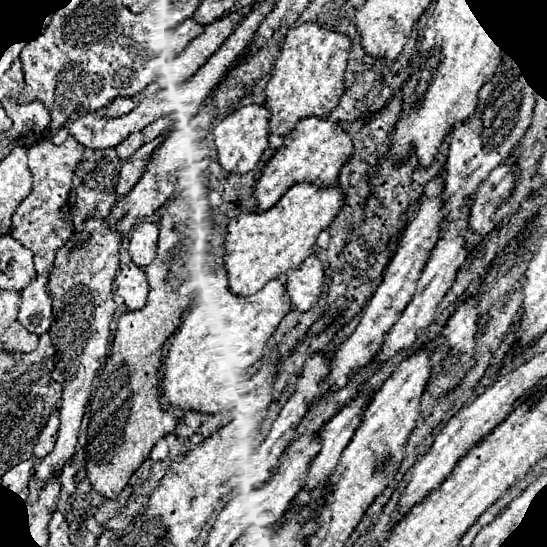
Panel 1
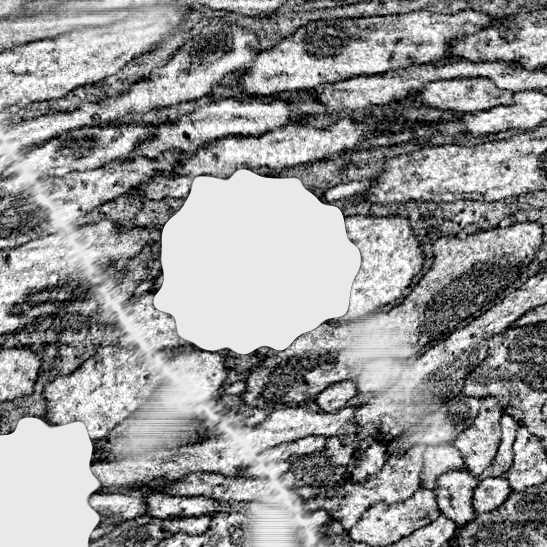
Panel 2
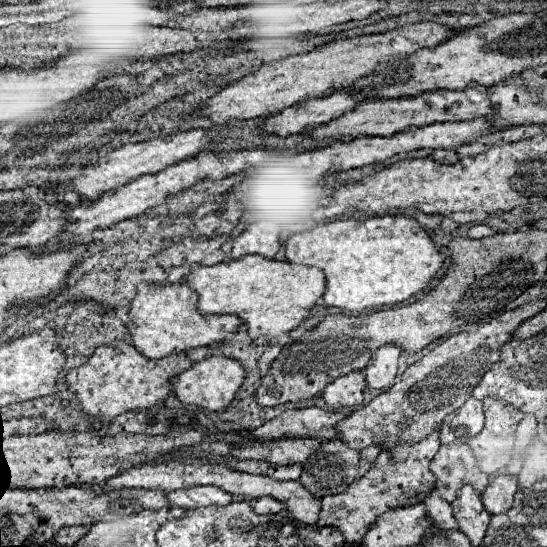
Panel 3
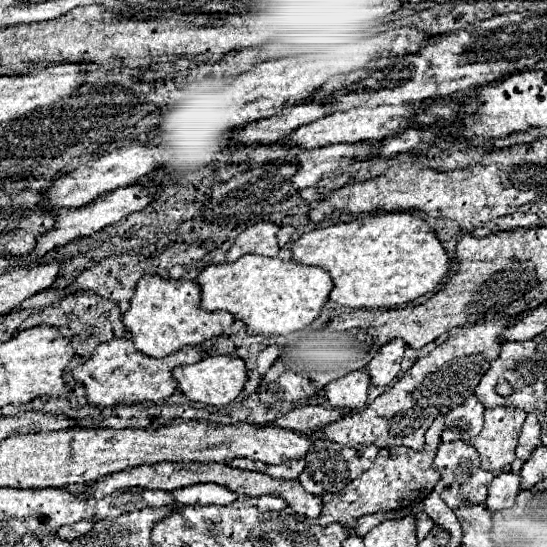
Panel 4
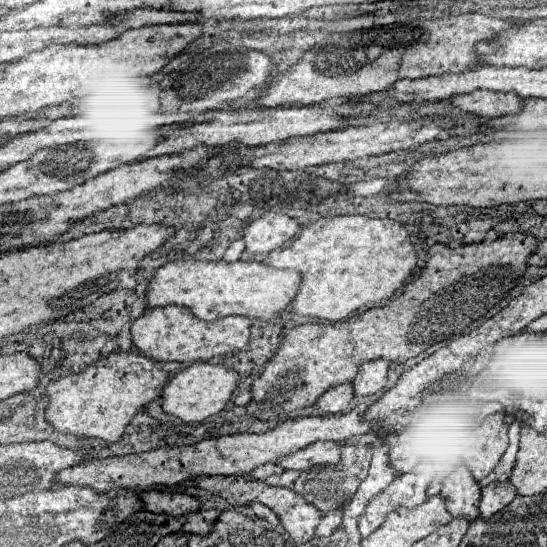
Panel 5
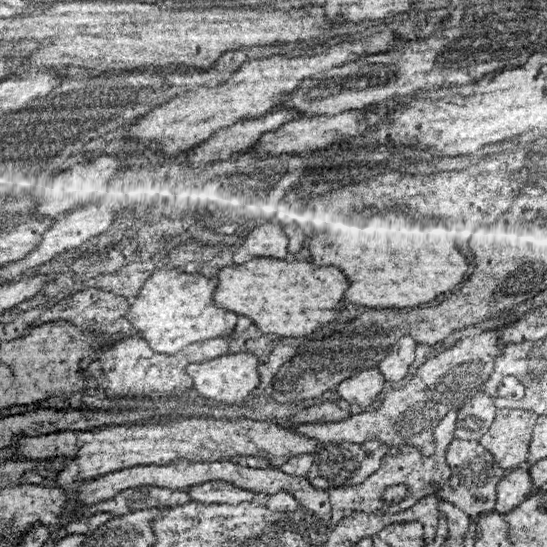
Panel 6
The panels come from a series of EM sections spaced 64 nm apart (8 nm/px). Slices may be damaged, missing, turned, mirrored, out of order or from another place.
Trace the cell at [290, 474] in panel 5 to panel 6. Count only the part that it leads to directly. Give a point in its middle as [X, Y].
[300, 465]

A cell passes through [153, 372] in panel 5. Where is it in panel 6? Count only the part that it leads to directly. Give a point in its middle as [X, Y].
[131, 368]

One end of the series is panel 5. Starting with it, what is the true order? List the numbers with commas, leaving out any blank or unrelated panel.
5, 2, 1, 3, 4, 6

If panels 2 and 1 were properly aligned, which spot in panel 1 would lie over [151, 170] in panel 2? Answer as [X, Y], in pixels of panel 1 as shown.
[434, 240]

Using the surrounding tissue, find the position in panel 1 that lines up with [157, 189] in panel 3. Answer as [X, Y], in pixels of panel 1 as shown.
[414, 245]

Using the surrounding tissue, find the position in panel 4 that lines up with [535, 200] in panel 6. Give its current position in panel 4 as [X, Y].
[544, 200]

